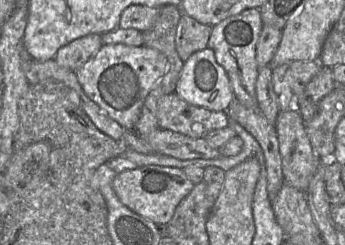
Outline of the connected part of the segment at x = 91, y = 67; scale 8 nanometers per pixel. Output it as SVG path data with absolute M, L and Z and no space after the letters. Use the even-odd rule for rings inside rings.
M103 45L98 53L76 71L84 93L126 130L134 130L145 98L166 74L168 60L160 51L146 46Z

